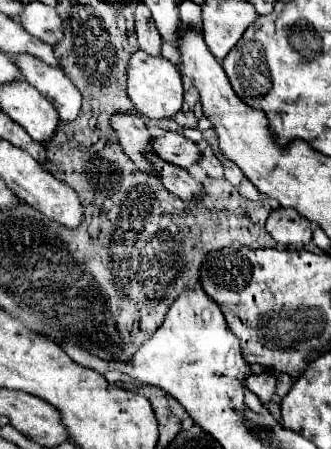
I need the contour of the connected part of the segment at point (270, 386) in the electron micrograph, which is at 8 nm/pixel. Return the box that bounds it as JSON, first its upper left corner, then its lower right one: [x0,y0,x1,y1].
[245,374,277,402]

